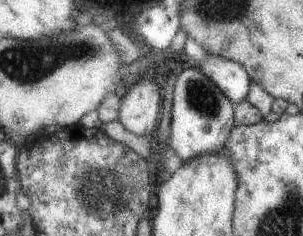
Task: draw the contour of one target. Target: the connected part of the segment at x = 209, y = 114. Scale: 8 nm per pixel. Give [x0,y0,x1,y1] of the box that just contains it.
[169,67,237,163]

